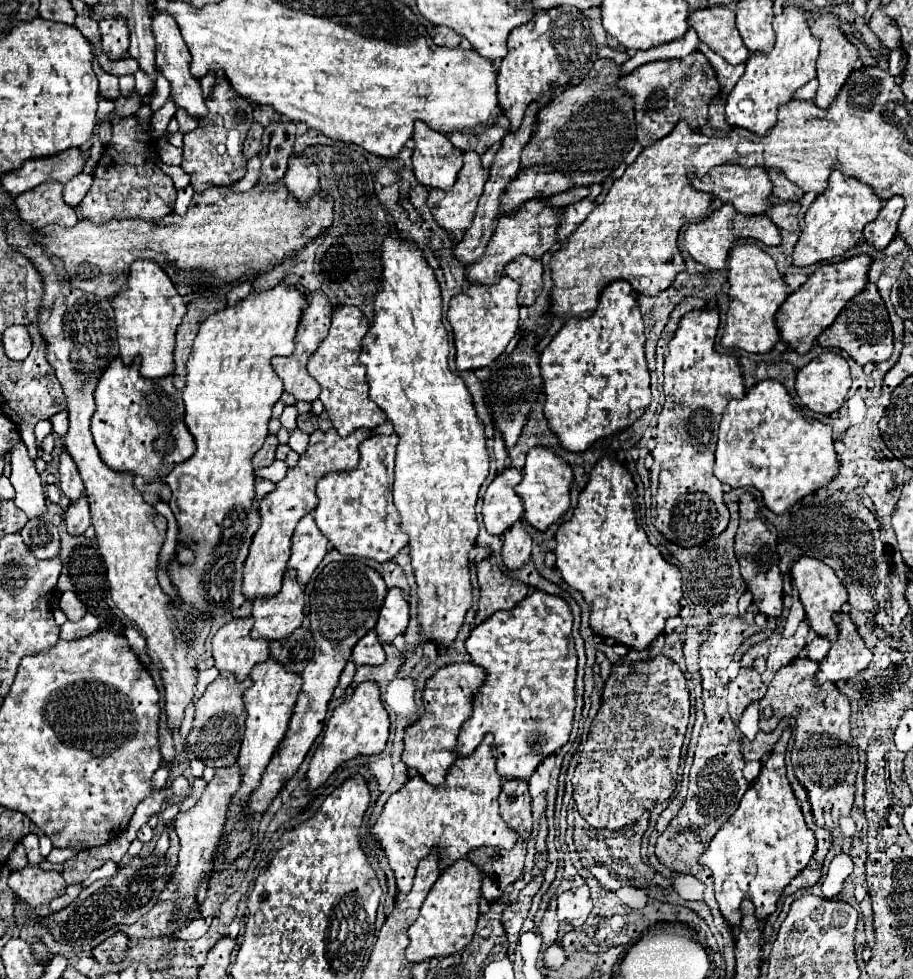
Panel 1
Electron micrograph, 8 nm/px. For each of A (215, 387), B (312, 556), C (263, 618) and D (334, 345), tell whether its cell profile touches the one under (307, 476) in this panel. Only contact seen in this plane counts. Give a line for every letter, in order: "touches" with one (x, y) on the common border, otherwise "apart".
A: touches (248, 552)
B: touches (291, 539)
C: touches (277, 592)
D: touches (351, 432)

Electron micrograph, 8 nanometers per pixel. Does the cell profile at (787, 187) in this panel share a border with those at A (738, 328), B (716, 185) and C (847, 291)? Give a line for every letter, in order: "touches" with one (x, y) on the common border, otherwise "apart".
A: apart
B: touches (771, 182)
C: apart

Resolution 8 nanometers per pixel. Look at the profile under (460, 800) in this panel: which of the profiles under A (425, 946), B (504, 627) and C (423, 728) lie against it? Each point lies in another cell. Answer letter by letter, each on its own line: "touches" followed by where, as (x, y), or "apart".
A: touches (453, 862)
B: touches (494, 750)
C: touches (445, 776)

